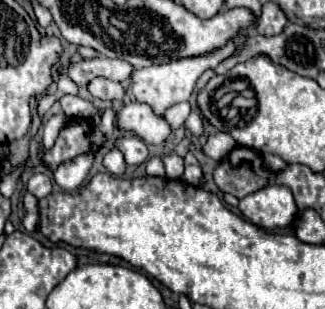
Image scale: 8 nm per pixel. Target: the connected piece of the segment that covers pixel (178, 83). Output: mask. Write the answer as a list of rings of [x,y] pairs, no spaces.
[[[243,37],[239,39],[233,39],[229,41],[229,45],[213,51],[213,53],[207,53],[207,55],[201,55],[201,57],[191,57],[191,59],[179,59],[179,61],[173,61],[173,63],[165,63],[165,65],[153,65],[153,67],[143,67],[143,69],[135,69],[133,75],[131,75],[131,91],[135,95],[137,101],[141,103],[149,103],[153,105],[153,111],[161,117],[165,113],[167,107],[179,103],[179,101],[189,101],[193,89],[195,89],[195,83],[197,79],[201,77],[201,73],[209,67],[217,67],[225,57],[229,57],[229,53],[233,53],[235,49],[241,47],[241,41],[245,41]]]

